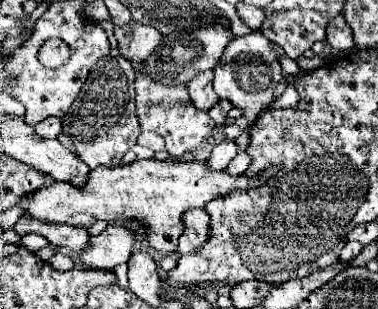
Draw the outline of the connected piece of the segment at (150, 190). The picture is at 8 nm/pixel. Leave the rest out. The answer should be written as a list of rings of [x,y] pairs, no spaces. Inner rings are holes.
[[[140,160],[126,166],[114,168],[94,168],[90,170],[86,184],[74,188],[74,184],[54,182],[52,186],[38,188],[32,194],[22,196],[18,208],[24,210],[22,218],[60,222],[78,228],[90,228],[96,220],[120,222],[126,218],[138,218],[148,224],[148,242],[154,250],[170,254],[178,246],[178,236],[182,234],[182,212],[188,208],[204,208],[210,200],[224,196],[232,190],[246,190],[264,184],[278,168],[272,168],[256,178],[228,176],[226,172],[210,172],[204,162],[178,162],[178,160]]]

